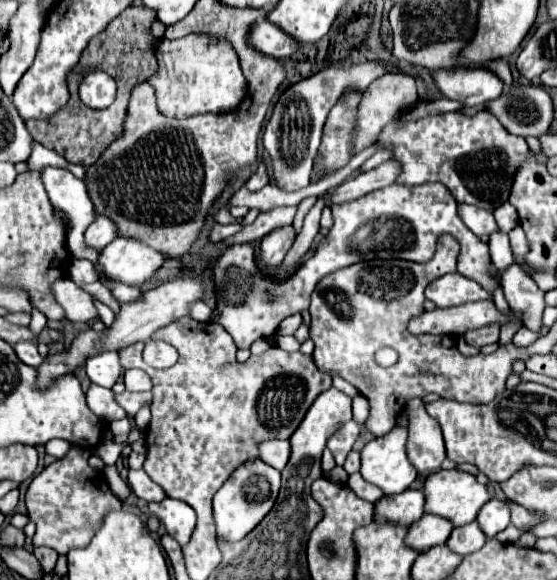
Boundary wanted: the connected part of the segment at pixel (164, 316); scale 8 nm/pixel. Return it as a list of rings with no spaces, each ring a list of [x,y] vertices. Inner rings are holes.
[[[184,276],[184,278],[176,278],[176,280],[168,280],[160,286],[154,286],[150,290],[146,290],[142,294],[142,300],[132,302],[132,304],[124,304],[120,308],[120,314],[116,316],[112,328],[104,330],[104,332],[94,332],[94,330],[86,330],[82,334],[78,334],[72,342],[72,348],[62,352],[62,354],[54,354],[48,356],[42,366],[38,366],[38,386],[40,388],[48,388],[52,384],[54,378],[66,374],[66,372],[74,372],[80,364],[86,362],[86,358],[90,354],[96,354],[98,350],[120,350],[124,346],[130,346],[138,340],[148,342],[152,332],[178,320],[184,316],[190,316],[190,306],[198,300],[202,300],[206,294],[206,286],[202,282],[200,276]]]

